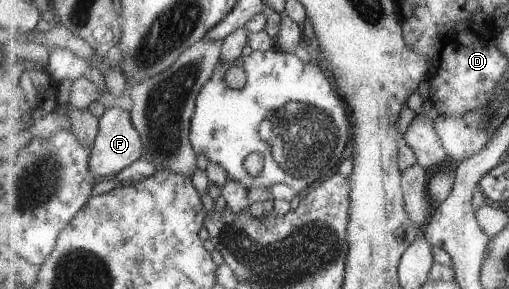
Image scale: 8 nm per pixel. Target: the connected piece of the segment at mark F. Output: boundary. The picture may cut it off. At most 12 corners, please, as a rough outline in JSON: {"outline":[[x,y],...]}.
{"outline":[[107,106],[89,161],[96,178],[115,178],[142,158],[130,112]]}

